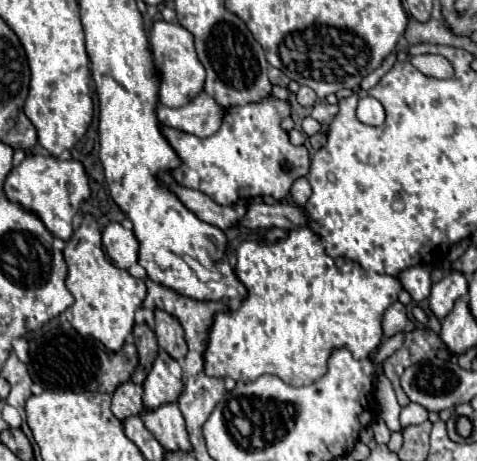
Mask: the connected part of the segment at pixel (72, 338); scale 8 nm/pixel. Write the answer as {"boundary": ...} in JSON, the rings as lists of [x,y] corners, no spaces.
{"boundary":[[[59,319],[43,325],[37,331],[25,335],[29,341],[29,373],[33,383],[47,391],[97,391],[97,393],[113,393],[119,383],[129,381],[131,373],[137,367],[137,349],[131,339],[125,341],[121,351],[107,353],[103,345],[95,339],[81,337],[69,325],[61,325]]]}

